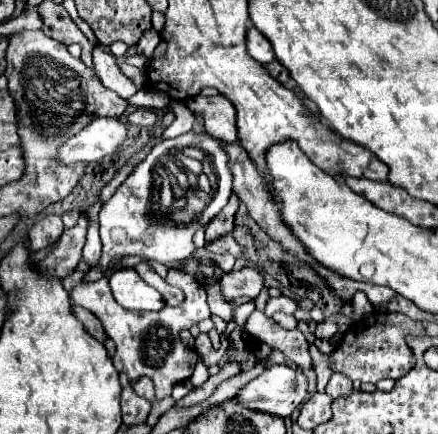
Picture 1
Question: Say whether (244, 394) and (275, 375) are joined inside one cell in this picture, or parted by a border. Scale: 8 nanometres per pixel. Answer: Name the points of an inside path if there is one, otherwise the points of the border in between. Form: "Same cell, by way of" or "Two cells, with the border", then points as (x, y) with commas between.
Same cell, by way of (265, 386)

